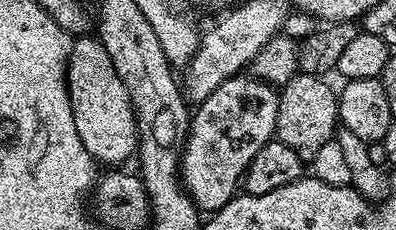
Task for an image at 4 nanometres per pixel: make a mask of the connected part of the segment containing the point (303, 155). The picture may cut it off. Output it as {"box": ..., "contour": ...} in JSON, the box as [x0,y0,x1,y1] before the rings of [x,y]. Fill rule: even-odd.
{"box":[275,74,338,162],"contour":[[[297,74],[279,89],[278,122],[275,139],[282,141],[298,158],[310,162],[321,146],[334,139],[338,131],[338,96],[320,76]]]}

